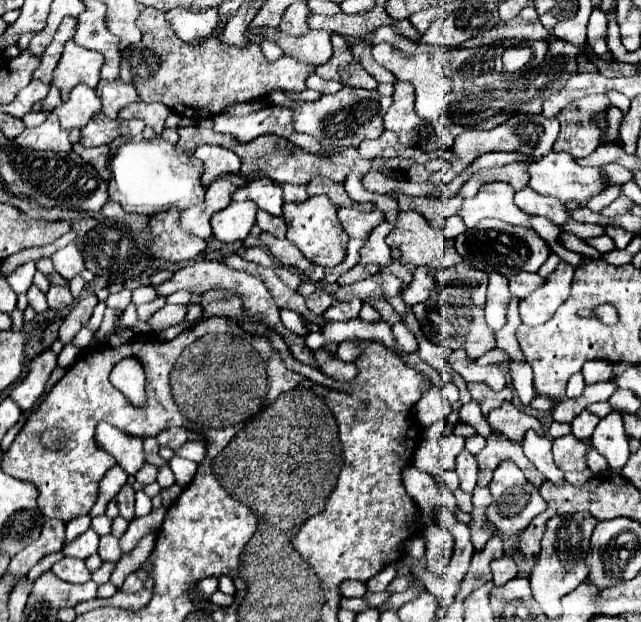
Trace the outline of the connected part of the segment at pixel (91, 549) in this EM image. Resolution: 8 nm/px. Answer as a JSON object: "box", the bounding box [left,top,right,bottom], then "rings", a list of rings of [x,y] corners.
{"box":[62,528,100,560],"rings":[[[90,528],[90,530],[86,530],[84,534],[80,534],[78,538],[74,538],[72,542],[68,542],[68,544],[62,548],[62,554],[64,554],[64,556],[72,556],[72,558],[86,560],[88,556],[96,554],[96,550],[98,550],[98,540],[100,540],[100,536]]]}

